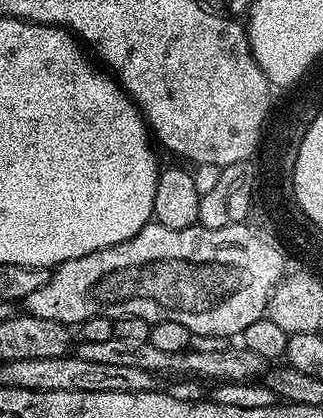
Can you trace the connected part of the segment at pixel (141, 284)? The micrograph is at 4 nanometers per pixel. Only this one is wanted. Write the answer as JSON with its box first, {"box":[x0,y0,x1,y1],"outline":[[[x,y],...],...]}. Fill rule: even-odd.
{"box":[26,221,285,339],"outline":[[[150,221],[141,231],[134,233],[132,239],[61,263],[59,267],[51,272],[46,285],[42,285],[42,289],[34,289],[34,293],[30,293],[30,297],[26,301],[26,311],[27,314],[34,317],[46,317],[46,321],[62,321],[69,325],[82,324],[90,317],[106,317],[115,321],[133,315],[134,317],[142,317],[142,321],[146,321],[149,325],[158,321],[178,321],[182,325],[186,325],[186,329],[190,329],[193,336],[196,337],[200,337],[200,335],[213,335],[216,339],[224,339],[227,335],[240,337],[243,336],[246,325],[265,318],[268,301],[272,297],[272,290],[285,277],[280,255],[278,252],[272,251],[274,246],[275,243],[272,242],[271,238],[265,237],[259,230],[253,229],[244,223],[226,225],[226,229],[206,229],[199,225],[186,229],[166,229],[166,225]]]}

